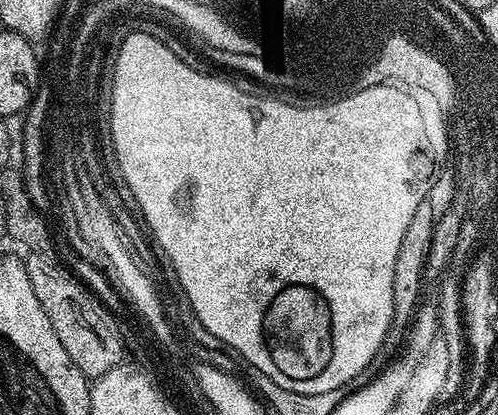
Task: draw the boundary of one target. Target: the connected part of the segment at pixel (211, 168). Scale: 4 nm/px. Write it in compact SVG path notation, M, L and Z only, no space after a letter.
M128 30L123 38L120 51L115 55L116 67L113 85L111 86L111 143L115 148L115 156L119 162L119 168L123 174L123 180L129 185L131 195L137 201L139 211L143 215L143 220L149 225L151 232L157 237L161 245L163 255L171 262L170 270L181 281L185 289L185 297L189 297L189 305L192 306L193 313L198 319L198 326L202 328L208 336L220 339L224 348L230 349L238 358L243 358L251 366L251 369L265 373L265 377L273 377L281 389L289 389L293 393L317 394L329 393L329 389L337 389L349 381L353 381L370 362L373 361L377 349L382 348L382 343L386 339L386 333L391 327L391 322L395 315L395 302L393 301L393 273L395 266L401 261L399 255L405 246L405 229L409 229L409 223L417 219L420 214L422 201L431 192L432 184L437 178L437 172L441 164L435 160L433 149L431 149L431 129L427 119L424 118L426 110L418 103L411 103L412 98L407 89L399 85L379 86L366 88L364 91L353 93L344 99L333 100L332 103L317 105L313 108L298 108L285 103L276 97L262 99L259 93L252 93L250 90L242 91L239 87L234 87L227 79L218 79L215 75L206 75L203 71L198 71L195 67L190 67L181 56L175 55L171 47L166 47L155 35L150 35L147 31Z

